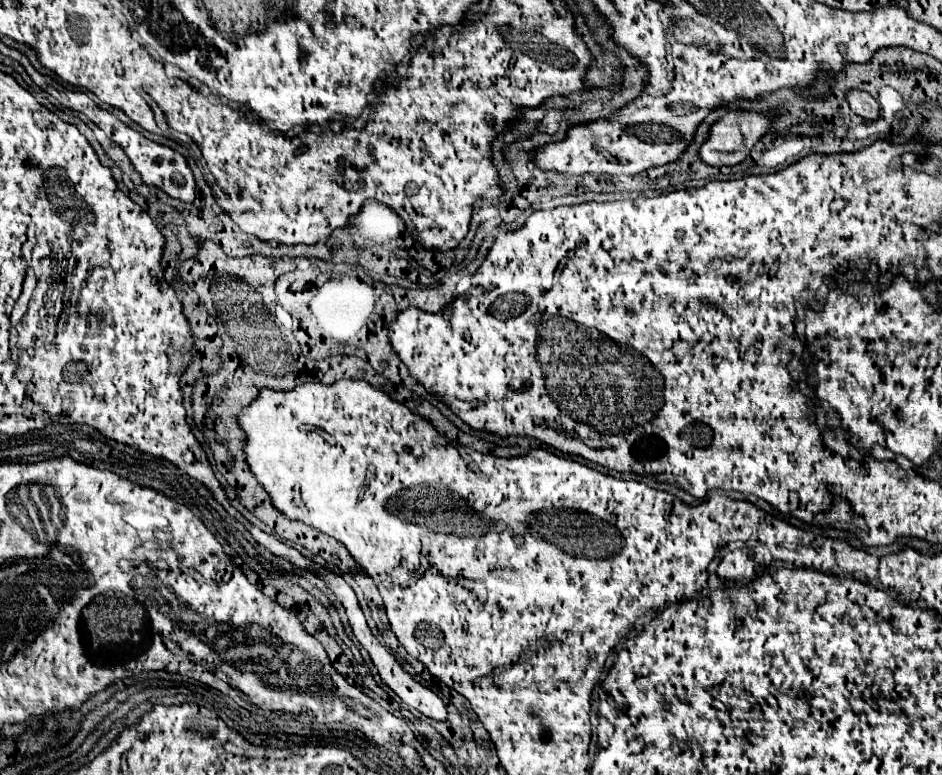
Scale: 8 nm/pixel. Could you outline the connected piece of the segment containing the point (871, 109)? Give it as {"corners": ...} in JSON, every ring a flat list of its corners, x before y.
{"corners":[[856,89,848,91,848,103,850,103,850,109,856,115,860,115,864,121,876,121,880,117,878,101,864,91,856,91]]}

